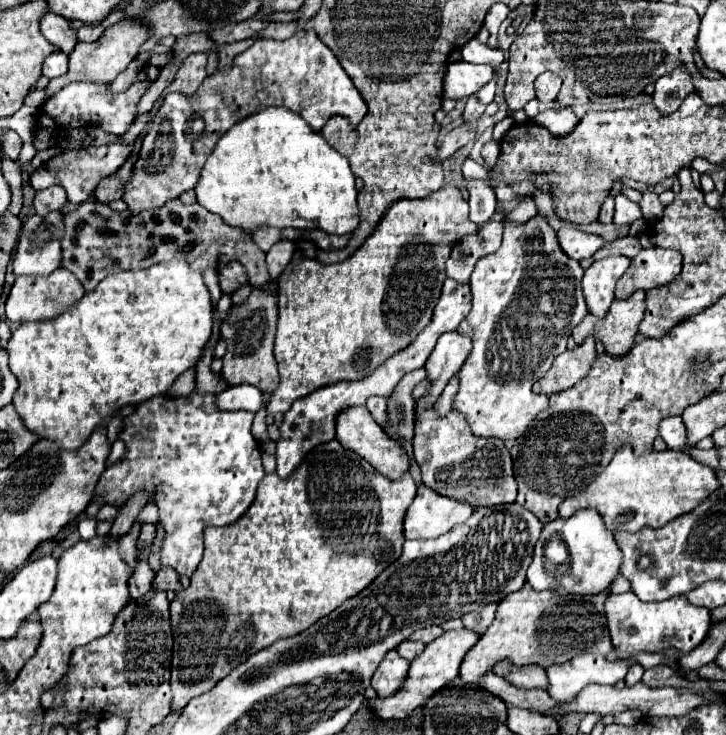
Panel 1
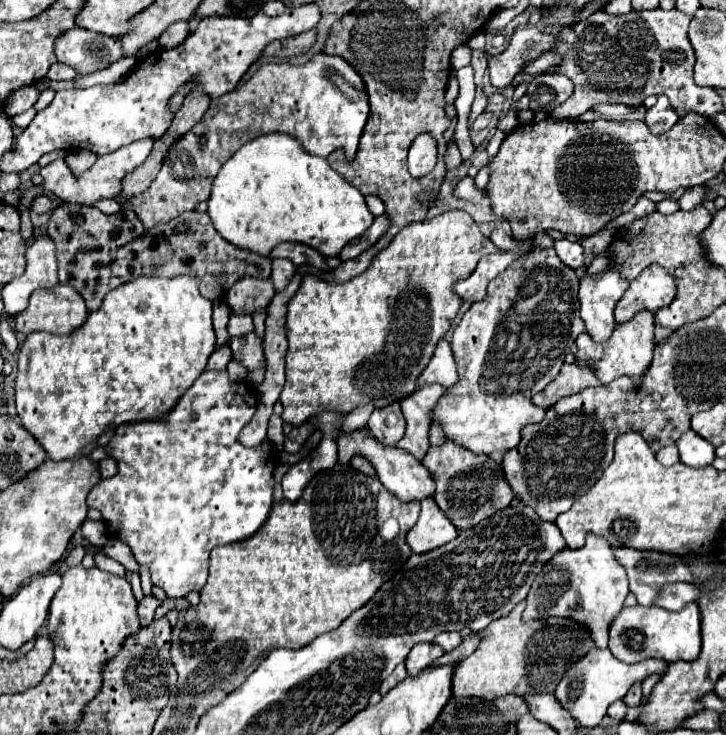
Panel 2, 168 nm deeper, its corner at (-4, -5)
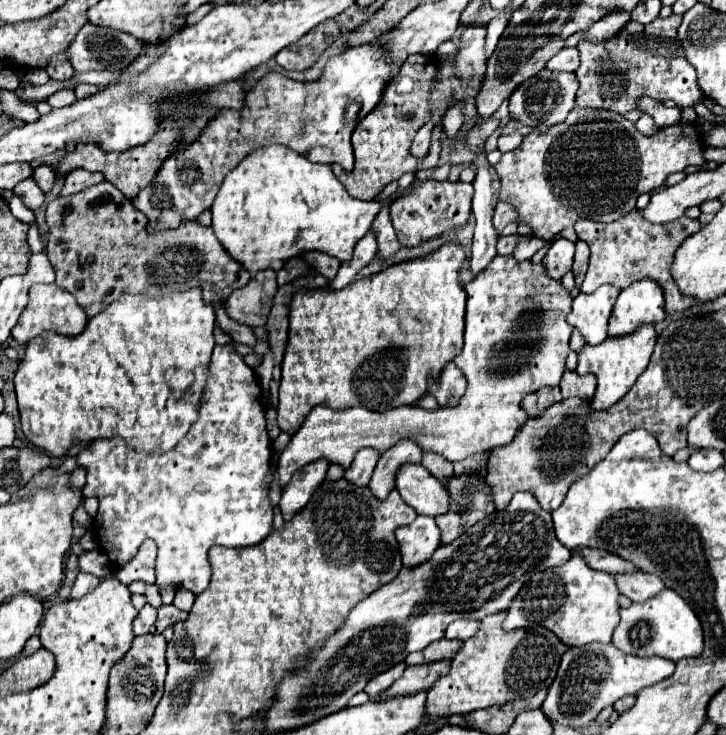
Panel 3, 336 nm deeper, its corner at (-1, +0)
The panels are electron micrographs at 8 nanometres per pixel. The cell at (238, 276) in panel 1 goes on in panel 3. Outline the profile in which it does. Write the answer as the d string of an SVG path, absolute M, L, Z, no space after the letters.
M263 270L257 272L247 286L231 292L231 296L225 300L227 314L247 326L265 326L267 314L273 304L273 296L277 292L275 272Z

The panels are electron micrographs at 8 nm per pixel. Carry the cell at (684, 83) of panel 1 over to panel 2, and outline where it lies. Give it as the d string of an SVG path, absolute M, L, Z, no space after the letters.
M664 95L658 97L658 103L652 109L648 109L644 117L644 123L654 135L666 133L676 121L678 121L678 115L674 115L674 109L668 107L668 99Z

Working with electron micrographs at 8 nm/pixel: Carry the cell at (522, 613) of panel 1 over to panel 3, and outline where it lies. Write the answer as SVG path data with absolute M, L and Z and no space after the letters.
M499 612L481 620L477 634L463 642L463 648L451 662L451 670L441 676L427 694L427 714L431 718L447 718L451 714L467 714L493 704L517 698L529 698L541 688L549 688L555 680L561 656L569 650L545 626L503 630L507 612Z

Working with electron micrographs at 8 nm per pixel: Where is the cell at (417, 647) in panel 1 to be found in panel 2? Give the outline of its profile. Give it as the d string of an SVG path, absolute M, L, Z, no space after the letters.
M418 643L418 647L414 647L414 651L410 651L410 655L406 657L406 669L410 675L418 675L422 669L426 669L432 661L436 661L442 655L444 651L436 643Z

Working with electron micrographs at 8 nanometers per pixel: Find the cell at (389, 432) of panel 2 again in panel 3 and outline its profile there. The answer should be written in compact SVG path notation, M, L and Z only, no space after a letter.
M363 448L357 452L355 460L351 462L351 466L345 472L345 478L357 486L367 486L373 474L373 468L377 466L381 452L379 450L371 450L371 448Z

